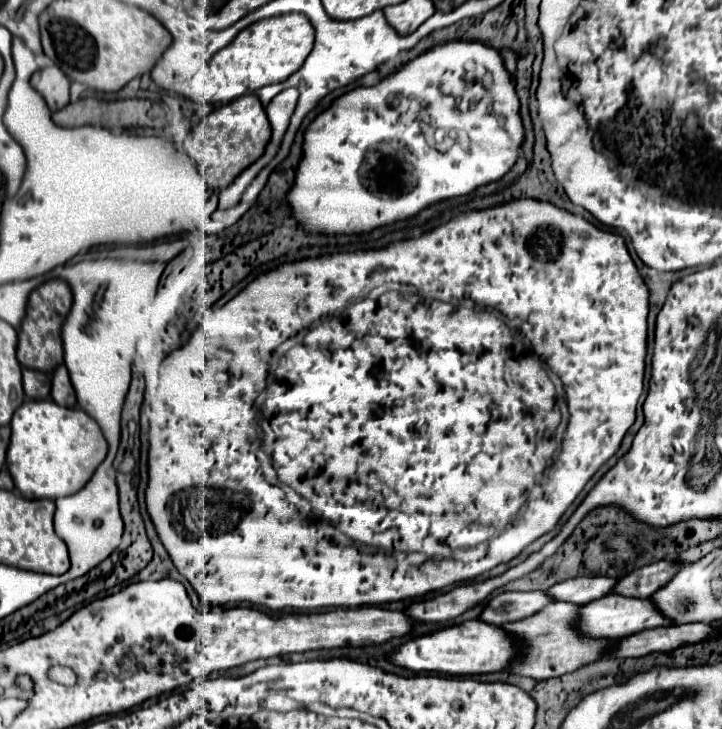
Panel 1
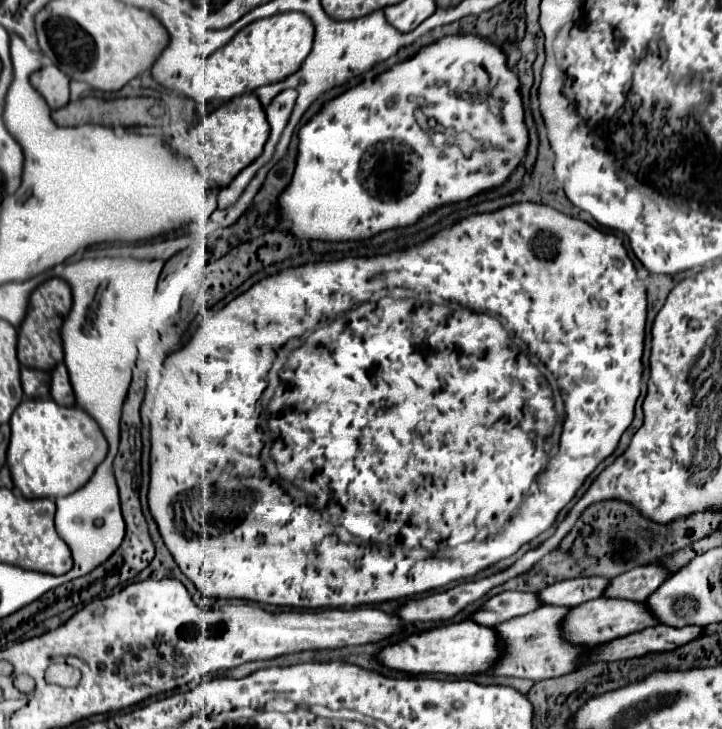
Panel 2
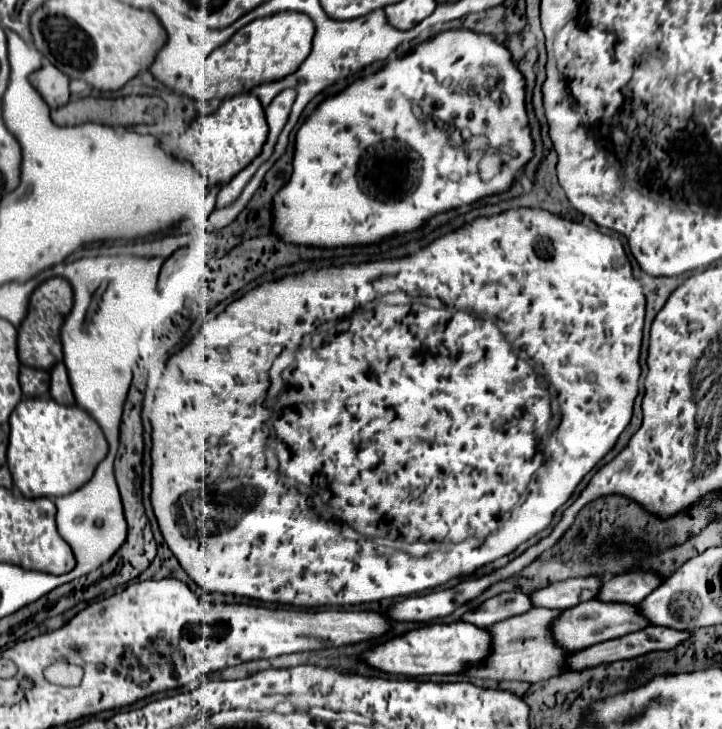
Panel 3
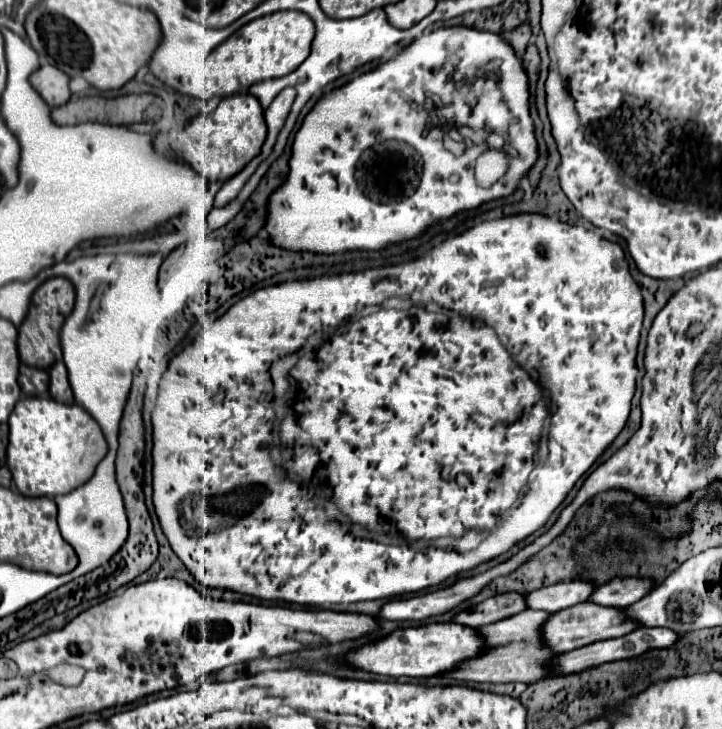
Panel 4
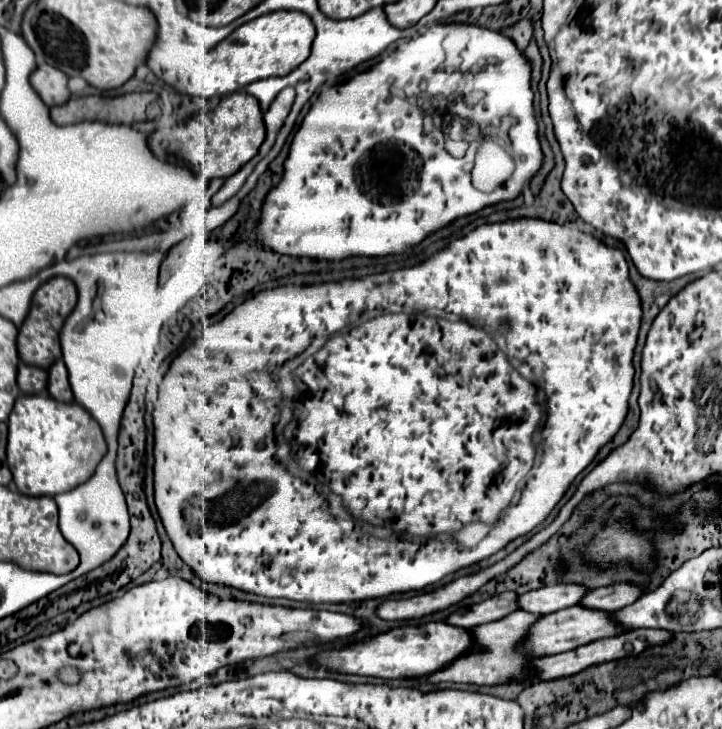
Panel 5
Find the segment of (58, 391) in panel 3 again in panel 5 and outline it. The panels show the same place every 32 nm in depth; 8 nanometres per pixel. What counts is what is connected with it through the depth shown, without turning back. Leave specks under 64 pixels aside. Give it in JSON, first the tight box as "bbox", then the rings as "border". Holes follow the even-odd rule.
{"bbox":[48,360,72,402],"border":[[[56,360],[52,368],[48,370],[48,392],[54,400],[60,402],[72,402],[72,390],[68,384],[68,370],[62,360]]]}

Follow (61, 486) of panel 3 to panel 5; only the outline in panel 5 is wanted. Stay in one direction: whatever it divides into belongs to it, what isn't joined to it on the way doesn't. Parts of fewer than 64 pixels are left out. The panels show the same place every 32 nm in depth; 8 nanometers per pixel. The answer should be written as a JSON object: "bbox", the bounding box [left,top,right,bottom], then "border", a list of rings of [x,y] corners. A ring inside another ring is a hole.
{"bbox":[6,394,106,496],"border":[[[20,394],[10,420],[8,420],[8,438],[6,447],[6,465],[10,466],[18,490],[26,496],[56,496],[84,484],[96,470],[98,462],[106,454],[106,442],[98,422],[76,402],[58,402],[50,396],[38,394]]]}

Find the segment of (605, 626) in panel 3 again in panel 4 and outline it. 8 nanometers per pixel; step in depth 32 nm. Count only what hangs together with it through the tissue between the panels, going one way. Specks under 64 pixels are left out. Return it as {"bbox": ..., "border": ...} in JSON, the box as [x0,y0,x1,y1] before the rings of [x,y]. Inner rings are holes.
{"bbox":[544,602,636,652],"border":[[[582,602],[582,604],[576,604],[572,608],[552,614],[552,618],[544,622],[544,644],[552,644],[556,652],[570,652],[586,644],[592,644],[596,640],[624,636],[626,632],[632,632],[632,630],[636,630],[636,624],[626,620],[622,608],[604,608],[590,602]]]}

